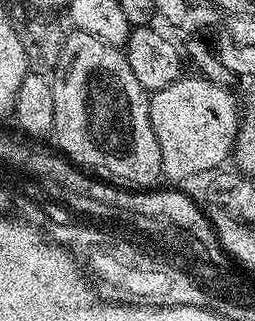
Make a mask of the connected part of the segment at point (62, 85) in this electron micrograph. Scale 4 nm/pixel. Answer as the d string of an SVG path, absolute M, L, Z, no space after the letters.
M74 30L66 34L66 43L62 45L62 59L58 61L56 69L52 74L53 81L56 85L53 87L54 92L54 133L53 141L58 141L57 149L61 151L70 162L79 168L85 168L90 172L97 172L102 176L109 176L115 186L123 188L154 188L159 185L158 177L161 179L164 174L164 152L156 140L156 132L152 132L152 120L150 119L150 94L136 80L132 68L128 64L125 53L119 47L109 46L104 40L92 36L83 30Z

